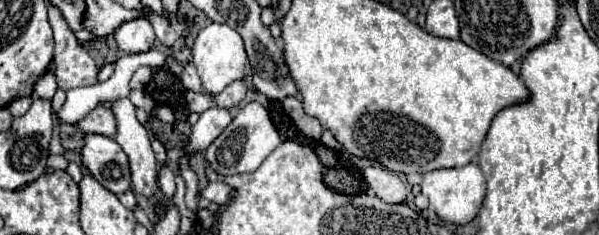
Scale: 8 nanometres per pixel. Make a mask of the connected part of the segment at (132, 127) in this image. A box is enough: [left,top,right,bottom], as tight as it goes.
[112,99,158,197]

